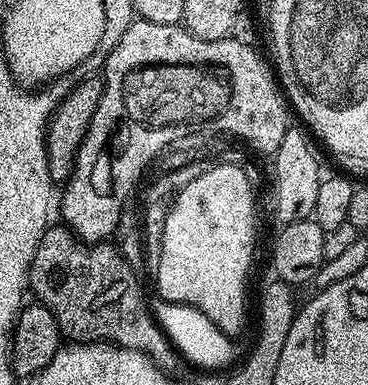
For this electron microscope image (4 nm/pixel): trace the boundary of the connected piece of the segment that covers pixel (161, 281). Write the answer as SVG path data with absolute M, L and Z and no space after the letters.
M222 162L206 167L198 171L189 183L189 188L185 193L178 194L181 200L175 202L175 207L166 214L166 225L159 230L161 236L161 253L157 256L157 296L162 300L170 300L176 304L186 304L211 318L219 330L223 330L231 338L237 338L237 335L245 328L245 279L249 276L249 267L253 264L253 196L255 189L247 180L246 174L240 163L228 164Z

